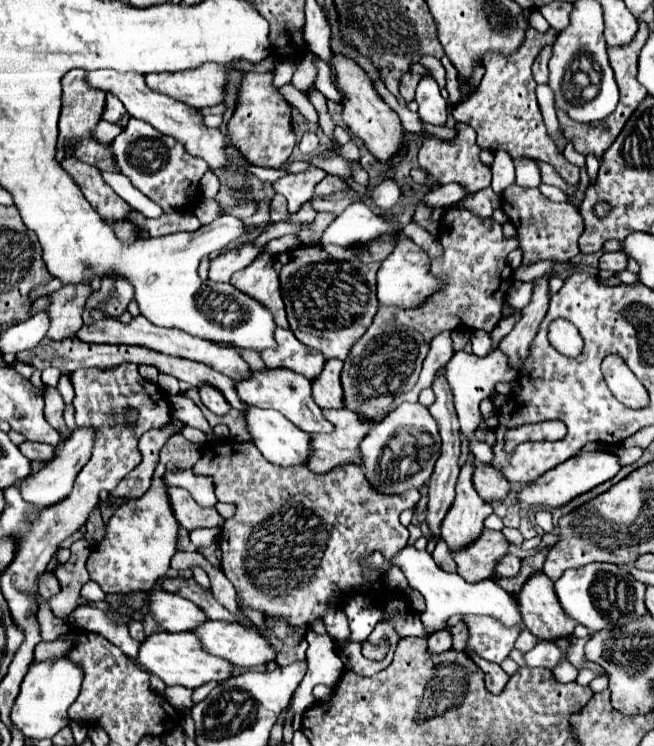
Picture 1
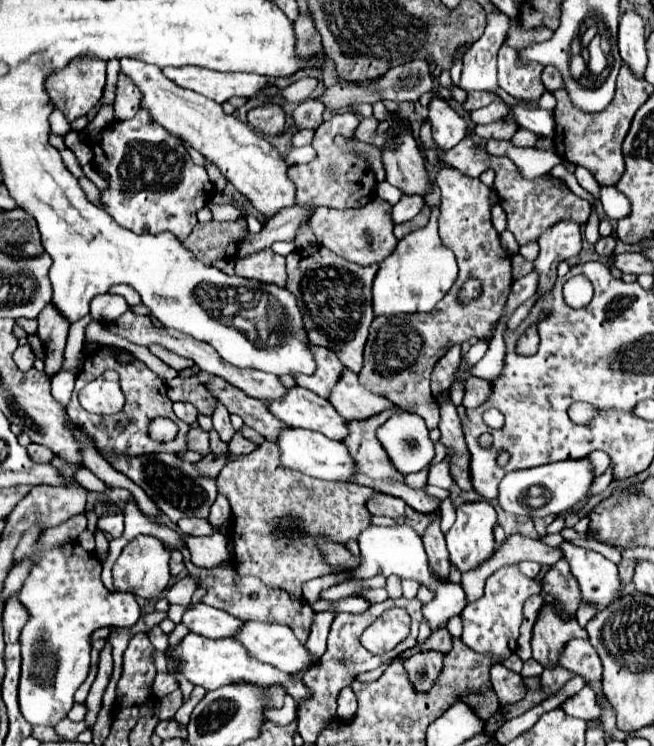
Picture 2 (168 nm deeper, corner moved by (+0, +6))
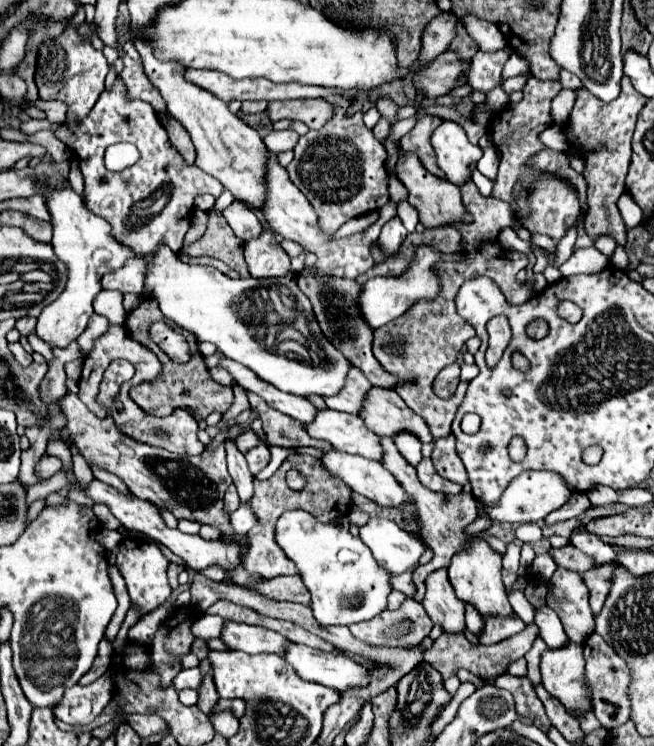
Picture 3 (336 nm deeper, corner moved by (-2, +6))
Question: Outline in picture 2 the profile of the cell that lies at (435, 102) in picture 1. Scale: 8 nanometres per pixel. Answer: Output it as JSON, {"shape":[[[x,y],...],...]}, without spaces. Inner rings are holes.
{"shape":[[[433,91],[427,119],[433,127],[433,139],[441,149],[451,149],[467,133],[467,121],[437,91]]]}

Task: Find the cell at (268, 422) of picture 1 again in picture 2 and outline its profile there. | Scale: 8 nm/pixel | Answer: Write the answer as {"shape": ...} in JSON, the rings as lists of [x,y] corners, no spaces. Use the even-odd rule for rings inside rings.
{"shape":[[[285,427],[285,429],[281,429],[275,443],[281,451],[281,457],[279,457],[281,467],[289,467],[289,469],[301,471],[309,477],[327,479],[327,481],[351,481],[351,477],[355,473],[355,463],[353,463],[349,451],[345,449],[345,445],[339,441],[333,441],[317,431],[309,431],[303,427]]]}

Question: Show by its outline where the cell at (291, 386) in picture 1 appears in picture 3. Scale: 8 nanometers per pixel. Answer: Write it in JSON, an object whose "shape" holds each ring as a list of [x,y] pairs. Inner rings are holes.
{"shape":[[[333,409],[319,411],[315,423],[307,425],[307,431],[315,439],[329,441],[337,451],[361,455],[375,461],[383,459],[379,435],[369,431],[361,417],[351,417],[349,413],[339,413]]]}

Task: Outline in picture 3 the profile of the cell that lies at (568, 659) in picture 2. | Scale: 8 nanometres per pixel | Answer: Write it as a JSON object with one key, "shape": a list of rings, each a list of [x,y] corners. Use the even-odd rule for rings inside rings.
{"shape":[[[593,633],[591,637],[587,637],[587,641],[583,643],[583,649],[585,649],[585,661],[587,661],[587,667],[585,667],[587,685],[593,691],[595,717],[607,729],[613,729],[613,727],[619,727],[619,725],[627,723],[629,721],[629,713],[631,713],[631,701],[629,701],[631,669],[615,653],[615,649],[609,643],[605,643],[597,633]]]}

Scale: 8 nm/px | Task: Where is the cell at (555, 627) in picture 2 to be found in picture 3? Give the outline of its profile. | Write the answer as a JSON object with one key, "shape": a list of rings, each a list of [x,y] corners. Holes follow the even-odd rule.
{"shape":[[[569,643],[563,649],[547,649],[541,657],[541,675],[547,693],[561,701],[571,717],[583,717],[583,713],[593,709],[591,691],[585,685],[583,649],[579,645]]]}

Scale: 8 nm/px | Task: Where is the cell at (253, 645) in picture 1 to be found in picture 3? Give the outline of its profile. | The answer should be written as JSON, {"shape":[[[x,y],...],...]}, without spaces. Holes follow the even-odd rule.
{"shape":[[[291,643],[291,649],[287,649],[285,661],[305,681],[313,681],[313,683],[337,689],[341,693],[347,689],[367,687],[371,677],[371,673],[363,665],[351,661],[345,655],[323,653],[307,645]]]}

